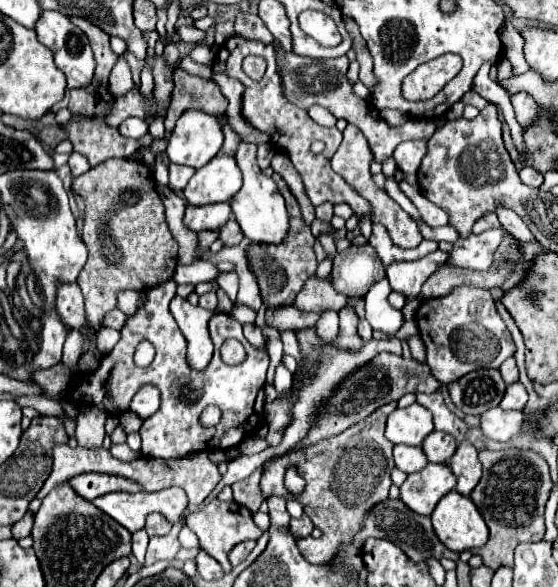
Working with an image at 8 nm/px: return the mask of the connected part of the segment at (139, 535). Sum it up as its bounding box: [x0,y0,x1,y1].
[133,530,149,564]

